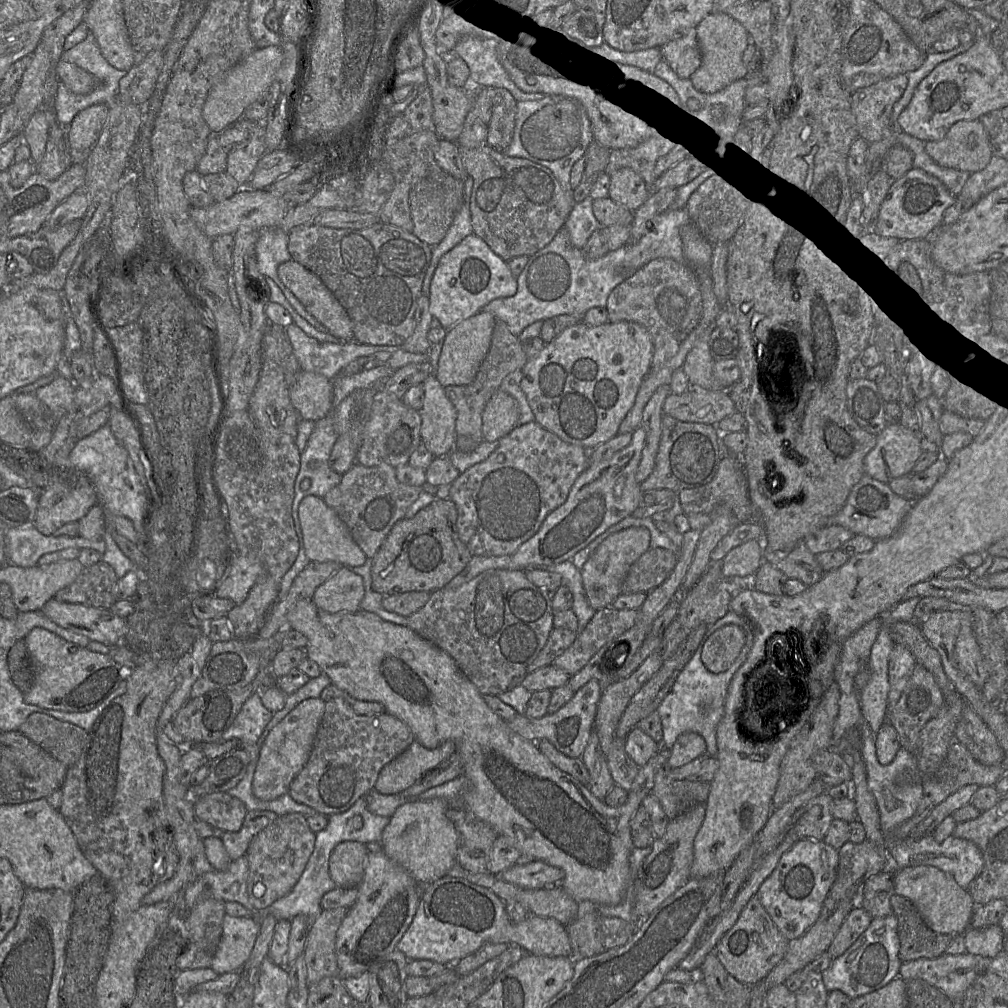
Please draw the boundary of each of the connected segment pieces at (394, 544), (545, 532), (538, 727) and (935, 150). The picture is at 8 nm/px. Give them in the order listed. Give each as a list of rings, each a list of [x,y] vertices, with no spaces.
[[[436,497],[410,519],[396,522],[372,558],[372,589],[384,597],[407,592],[434,592],[445,587],[473,554],[457,532],[457,509],[448,497]]]
[[[639,426],[633,431],[631,442],[625,448],[610,459],[588,464],[573,484],[566,501],[550,512],[535,535],[511,555],[507,569],[526,571],[537,566],[556,565],[571,560],[609,527],[632,516],[642,504],[644,494],[635,476],[645,443],[646,432]]]
[[[593,679],[578,689],[571,700],[553,714],[547,714],[541,718],[516,715],[512,720],[506,721],[514,732],[525,739],[535,742],[547,740],[565,756],[581,758],[588,745],[591,733],[594,730],[594,721],[600,697],[601,687],[599,681]]]
[[[979,119],[957,121],[943,138],[926,142],[925,151],[939,166],[969,173],[984,169],[993,155],[991,138]]]

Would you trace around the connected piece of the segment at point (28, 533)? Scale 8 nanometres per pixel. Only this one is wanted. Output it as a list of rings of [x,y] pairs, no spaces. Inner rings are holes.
[[[34,524],[18,528],[8,527],[5,533],[8,564],[19,567],[33,567],[41,556],[66,548],[94,549],[101,555],[105,552],[104,536],[93,541],[80,536],[44,536]]]

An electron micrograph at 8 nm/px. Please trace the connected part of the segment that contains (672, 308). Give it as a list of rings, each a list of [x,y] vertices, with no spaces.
[[[671,258],[654,259],[635,271],[611,291],[607,299],[606,309],[610,322],[636,322],[648,330],[654,345],[651,370],[659,369],[676,355],[682,342],[698,325],[702,317],[702,294],[697,274],[687,262],[677,262]]]

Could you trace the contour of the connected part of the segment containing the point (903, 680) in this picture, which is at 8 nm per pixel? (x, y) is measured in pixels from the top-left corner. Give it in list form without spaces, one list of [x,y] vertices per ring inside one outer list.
[[[895,644],[888,662],[888,708],[898,702],[917,662],[910,650],[900,644]]]

